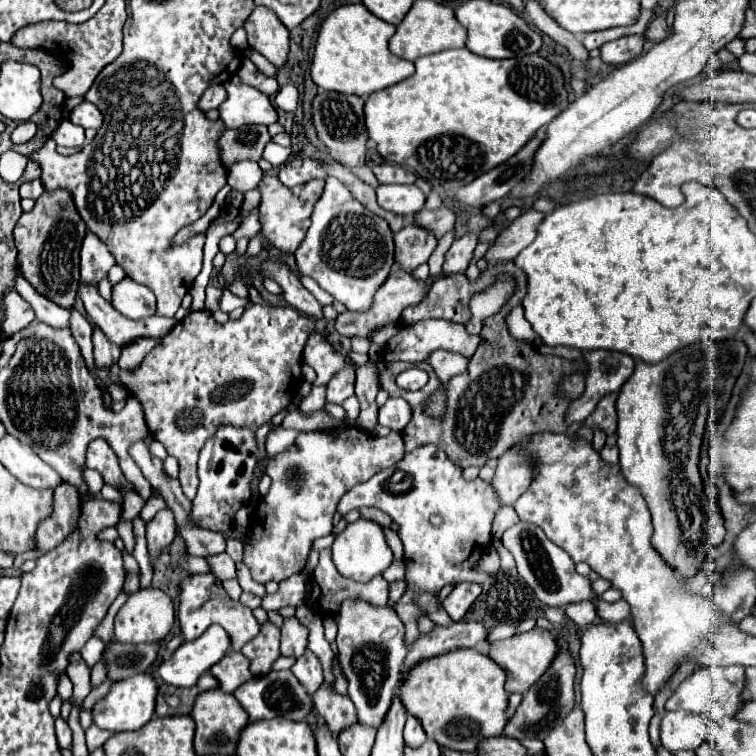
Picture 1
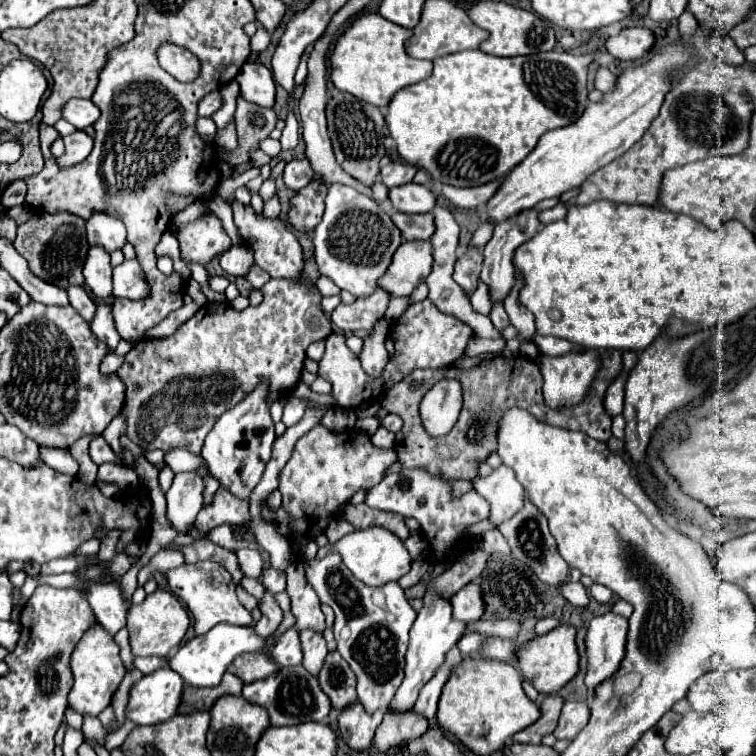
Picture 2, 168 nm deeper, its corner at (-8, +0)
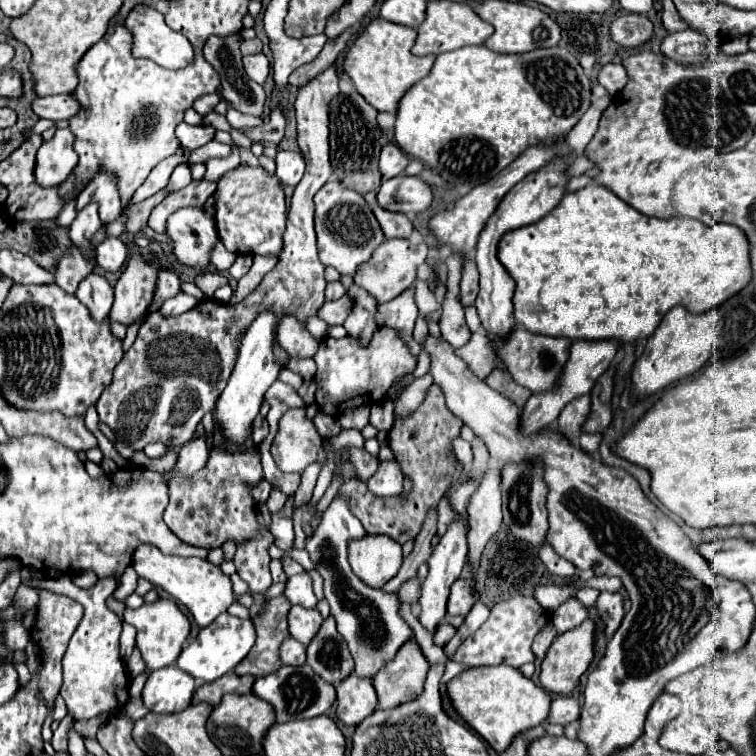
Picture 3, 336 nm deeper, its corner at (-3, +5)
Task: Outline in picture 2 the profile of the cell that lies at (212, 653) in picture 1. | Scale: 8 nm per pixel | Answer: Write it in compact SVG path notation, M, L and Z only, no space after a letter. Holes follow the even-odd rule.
M218 624L214 630L188 640L176 656L170 658L170 668L182 676L188 686L204 688L204 686L218 686L224 672L232 664L232 660L244 652L258 652L264 648L264 640L258 638L252 626L234 626L234 624Z

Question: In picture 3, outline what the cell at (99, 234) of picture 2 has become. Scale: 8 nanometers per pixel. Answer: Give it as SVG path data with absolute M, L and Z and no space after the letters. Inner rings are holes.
M107 173L95 175L95 179L77 197L77 211L89 203L99 205L99 217L105 225L109 225L121 217L121 199L115 189L113 177L109 177Z

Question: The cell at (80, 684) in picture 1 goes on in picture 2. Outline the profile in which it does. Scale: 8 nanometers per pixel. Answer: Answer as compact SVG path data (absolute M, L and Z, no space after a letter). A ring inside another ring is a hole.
M84 716L82 734L84 734L86 744L90 744L90 746L104 746L104 742L106 742L106 730L98 718Z

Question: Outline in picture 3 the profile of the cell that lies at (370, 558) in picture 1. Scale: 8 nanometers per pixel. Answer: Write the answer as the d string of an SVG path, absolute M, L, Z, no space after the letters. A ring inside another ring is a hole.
M365 535L349 541L349 565L369 587L381 589L401 569L401 545L389 535Z

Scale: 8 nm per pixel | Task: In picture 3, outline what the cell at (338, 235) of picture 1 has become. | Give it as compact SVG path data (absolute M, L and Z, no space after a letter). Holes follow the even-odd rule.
M331 177L315 195L315 231L317 231L317 249L319 259L325 267L335 267L341 275L355 277L357 269L369 261L373 251L385 241L385 235L363 199L361 193L341 185L335 177Z

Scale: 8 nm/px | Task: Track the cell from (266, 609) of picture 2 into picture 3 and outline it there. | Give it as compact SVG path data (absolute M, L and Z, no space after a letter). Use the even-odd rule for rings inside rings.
M217 445L201 473L197 473L191 481L169 477L169 505L165 509L165 523L167 527L185 543L199 545L207 549L221 547L227 539L237 541L235 553L235 567L239 577L249 585L253 595L253 605L249 609L251 619L263 611L267 601L265 593L271 587L271 573L269 573L269 545L273 543L273 535L259 529L255 519L257 505L249 495L245 483L257 483L263 479L259 457L253 449L247 451L223 451Z

